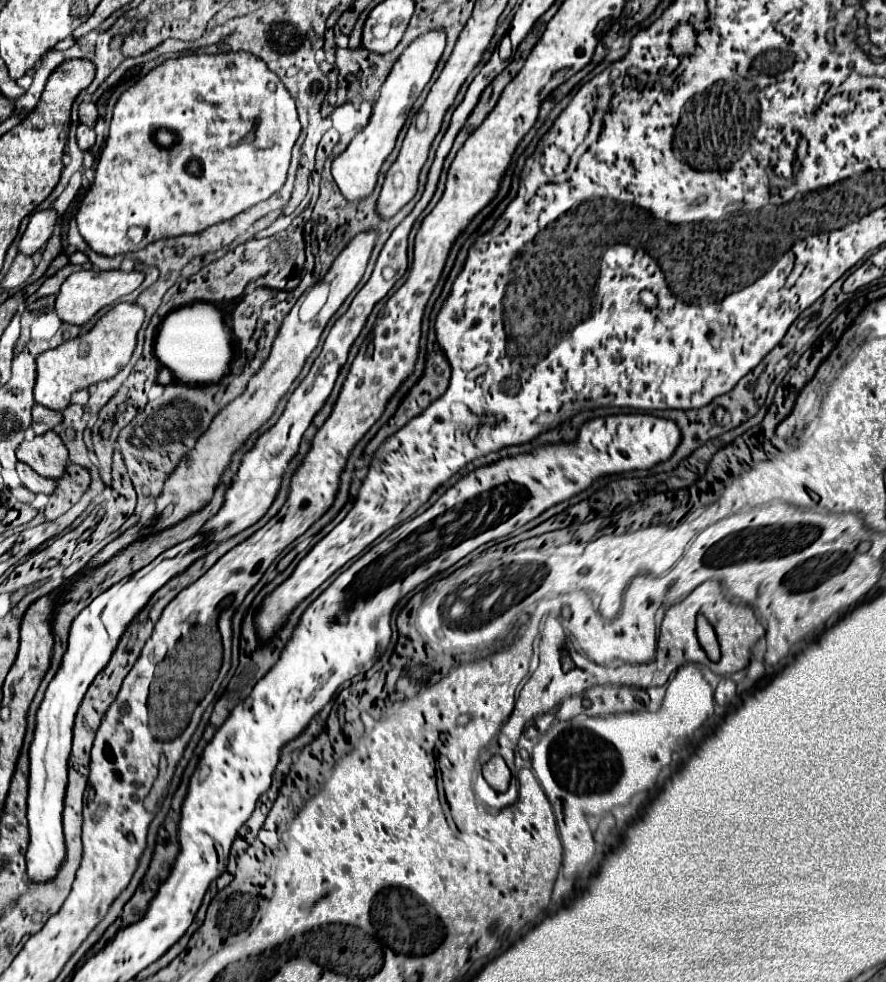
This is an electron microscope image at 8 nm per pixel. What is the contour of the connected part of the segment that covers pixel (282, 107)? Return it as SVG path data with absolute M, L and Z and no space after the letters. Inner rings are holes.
M249 52L187 54L187 56L171 58L171 60L163 62L161 66L157 66L155 70L151 70L135 86L131 86L129 90L125 90L121 94L121 98L115 106L115 112L113 112L113 122L111 122L111 130L109 130L105 148L103 148L101 158L99 158L97 168L95 168L95 182L93 182L91 190L85 194L83 202L79 204L79 212L77 212L79 232L95 252L105 254L105 256L117 256L117 254L125 254L131 250L139 250L141 246L145 248L147 244L161 240L161 238L197 234L213 224L231 220L239 212L267 200L269 196L277 194L283 188L285 178L287 178L287 170L289 170L291 150L293 150L293 144L297 142L299 134L301 134L301 122L299 122L297 110L295 110L295 100L291 98L291 94L283 86L283 82L263 64L261 58L257 58ZM131 226L141 226L145 230L145 238L143 238L141 246L137 246L129 240L127 230Z

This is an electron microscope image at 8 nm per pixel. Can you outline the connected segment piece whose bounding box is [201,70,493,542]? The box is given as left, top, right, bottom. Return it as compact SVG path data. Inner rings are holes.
M479 72L479 76L473 80L473 84L469 86L469 92L465 94L463 102L455 108L455 114L453 114L453 120L451 120L451 126L449 130L445 132L439 148L437 148L437 154L435 154L435 162L431 166L431 172L429 172L429 180L427 180L427 186L425 186L425 192L421 196L421 200L417 202L417 206L413 208L413 212L393 230L393 234L389 236L389 240L385 242L383 250L379 252L379 258L377 258L377 264L375 264L375 270L369 278L369 282L361 288L361 292L357 292L357 296L353 298L349 310L335 322L335 326L331 328L325 344L323 344L323 352L315 358L313 366L311 366L311 372L307 374L307 378L297 386L297 390L291 394L289 402L287 402L287 408L283 412L283 416L277 420L277 424L267 430L265 434L259 436L257 444L243 456L241 460L241 468L237 472L237 476L233 478L233 484L231 488L227 490L225 494L225 504L223 508L201 528L201 532L209 532L209 540L229 540L231 536L239 534L241 530L249 528L251 524L255 524L259 518L265 516L265 512L271 508L273 500L277 498L279 494L279 488L281 488L281 480L283 480L283 474L285 474L285 468L287 464L297 456L299 452L299 442L305 434L305 430L309 428L311 420L315 418L315 414L323 408L325 400L329 398L333 386L335 386L335 380L339 376L339 370L343 368L343 364L347 362L347 356L349 356L349 348L353 346L353 342L357 340L357 336L361 334L373 306L393 288L393 284L405 274L407 270L407 238L409 238L409 232L415 224L415 220L419 218L419 214L425 210L425 206L429 204L429 200L433 198L435 194L435 188L437 188L437 182L439 182L439 174L441 174L441 168L443 168L443 162L453 146L453 140L455 140L455 134L459 132L457 128L461 128L465 122L467 122L467 116L471 114L471 110L475 108L477 104L477 98L479 94L485 90L485 86L491 82L493 78L487 74L487 72ZM455 128L455 130L453 130ZM385 266L391 266L397 274L393 276L393 280L383 280L381 276L381 270Z

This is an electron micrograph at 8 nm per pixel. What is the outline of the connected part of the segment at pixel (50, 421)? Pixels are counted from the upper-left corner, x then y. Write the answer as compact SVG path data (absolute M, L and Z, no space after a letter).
M35 406L33 408L33 430L35 434L43 434L47 430L53 430L57 424L61 424L63 420L63 414L61 412L55 412L55 410L49 410L45 406Z

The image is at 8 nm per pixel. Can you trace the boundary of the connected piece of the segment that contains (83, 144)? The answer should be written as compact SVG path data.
M81 124L77 128L77 142L81 150L91 150L91 146L95 144L95 132L91 128L85 128L85 124Z

